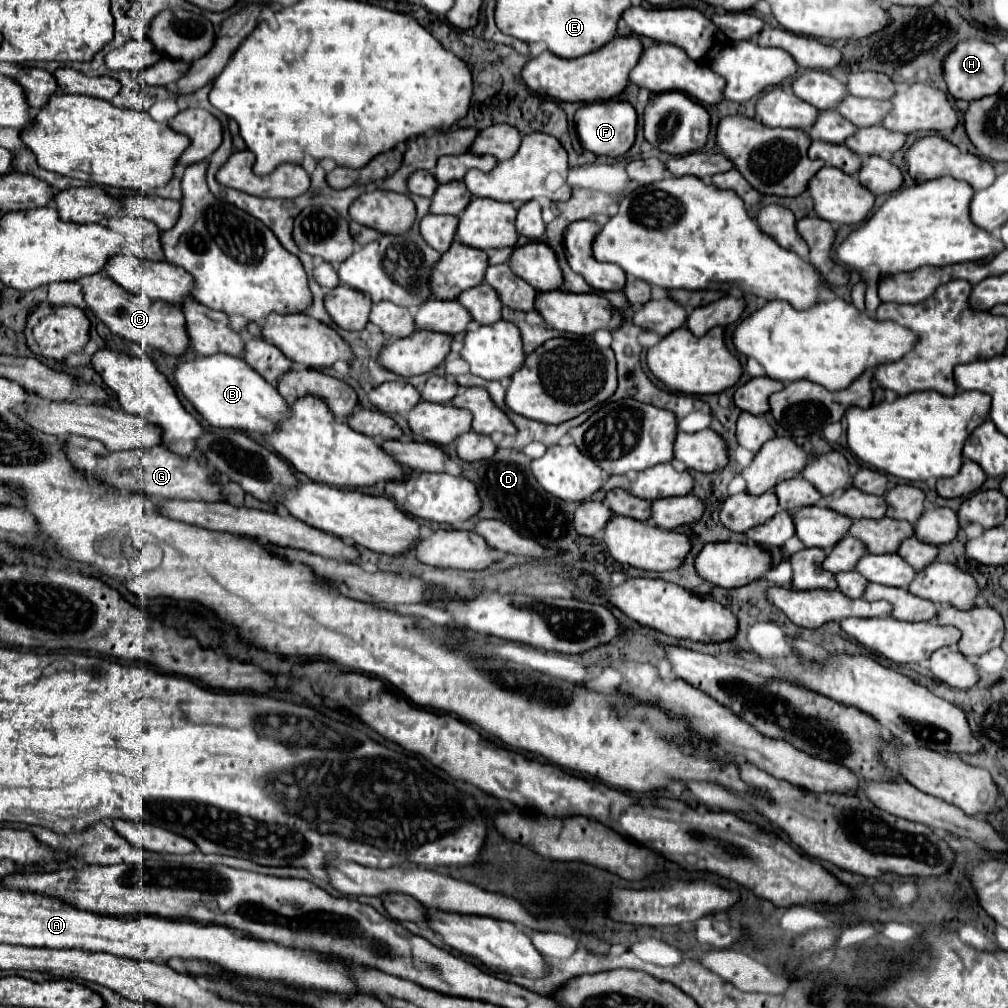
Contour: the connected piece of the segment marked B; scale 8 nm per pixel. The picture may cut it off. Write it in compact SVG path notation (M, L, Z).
M215 353L209 357L179 361L173 375L181 393L213 427L269 433L271 427L275 427L275 423L285 417L285 413L289 413L289 403L241 357Z

